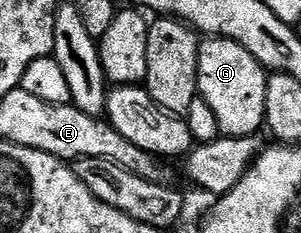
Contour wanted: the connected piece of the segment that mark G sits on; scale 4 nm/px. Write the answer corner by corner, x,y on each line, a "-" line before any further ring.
208,37
201,42
198,57
198,92
199,98
214,109
214,117
218,117
221,136
237,139
247,135
255,135
265,126
266,89
268,75
264,67
242,45
229,39

